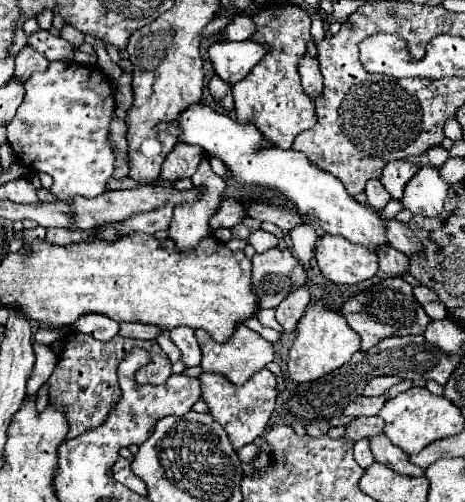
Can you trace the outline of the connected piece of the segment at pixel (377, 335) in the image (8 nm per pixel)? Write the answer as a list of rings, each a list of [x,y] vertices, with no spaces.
[[[388,277],[382,283],[358,293],[350,301],[344,303],[340,313],[346,317],[348,325],[360,335],[362,339],[362,351],[372,349],[376,343],[380,343],[386,337],[392,335],[418,335],[424,333],[430,317],[424,313],[420,303],[416,301],[412,293],[412,285],[398,277]]]

